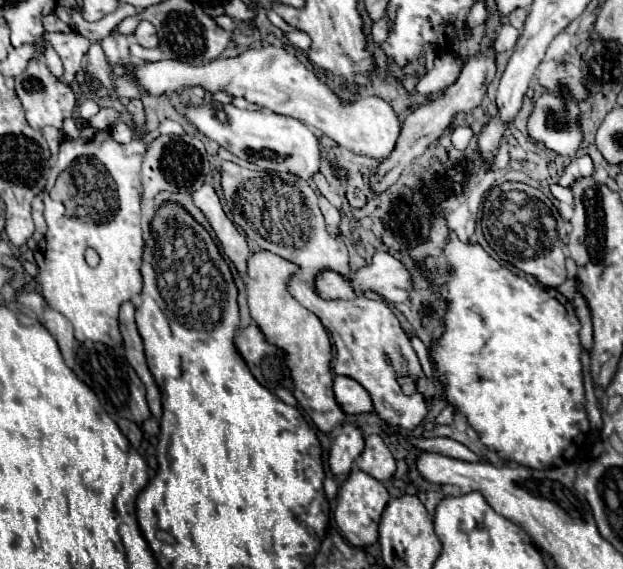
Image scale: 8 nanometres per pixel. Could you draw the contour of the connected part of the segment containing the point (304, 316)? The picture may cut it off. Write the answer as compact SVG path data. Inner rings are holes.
M257 250L247 260L247 302L251 318L261 326L265 338L275 346L281 346L287 352L291 376L295 382L295 398L299 406L311 416L321 432L331 432L337 424L343 424L347 418L333 398L333 374L331 374L331 340L321 324L321 320L303 308L287 290L289 278L299 270L293 262L269 252Z

